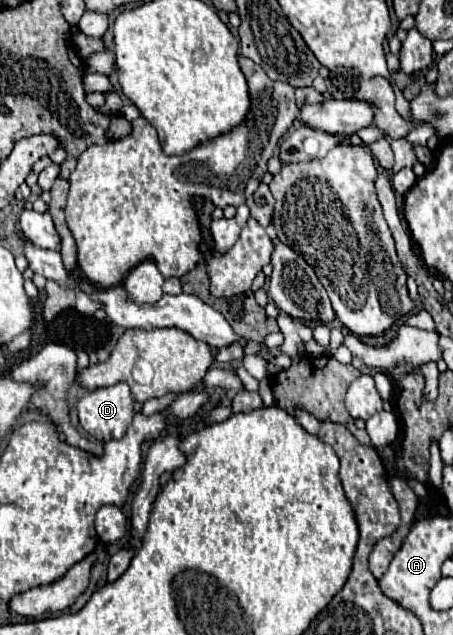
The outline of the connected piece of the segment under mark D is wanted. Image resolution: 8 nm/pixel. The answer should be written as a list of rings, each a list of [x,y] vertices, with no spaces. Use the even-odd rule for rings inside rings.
[[[119,382],[115,386],[89,392],[79,400],[77,416],[83,430],[101,442],[123,438],[133,418],[133,398],[129,386]]]

